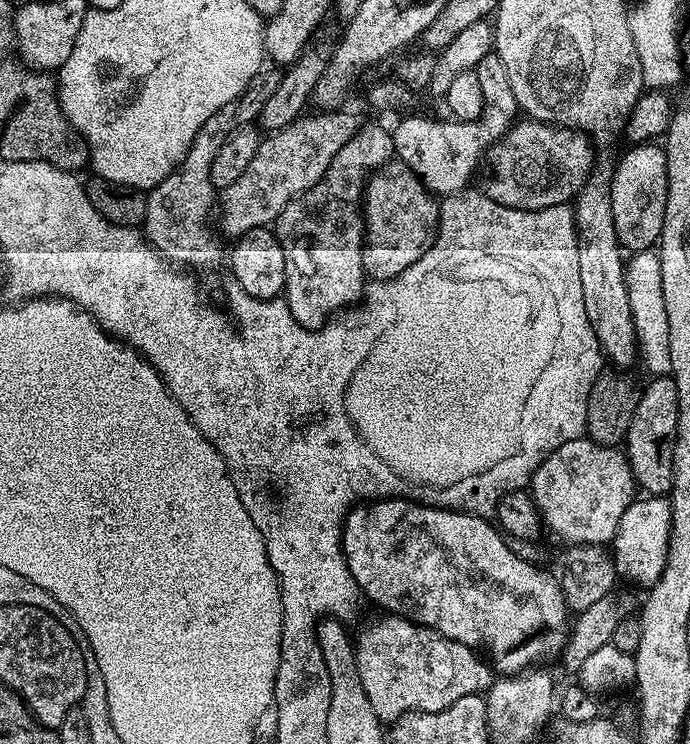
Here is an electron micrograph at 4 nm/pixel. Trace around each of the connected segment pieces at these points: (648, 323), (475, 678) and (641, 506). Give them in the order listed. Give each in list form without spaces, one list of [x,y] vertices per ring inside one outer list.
[[[651,249],[635,253],[627,261],[625,281],[631,302],[632,321],[636,328],[640,360],[643,360],[652,376],[665,376],[672,371],[670,366],[670,322],[666,322],[666,302],[662,298],[662,266],[659,253]]]
[[[403,616],[393,617],[392,623],[395,626],[378,626],[366,633],[355,649],[362,686],[381,721],[401,712],[437,712],[458,698],[484,694],[492,687],[493,671],[476,660],[473,649]]]
[[[651,494],[641,498],[633,499],[632,505],[622,514],[622,522],[618,522],[616,537],[610,542],[612,560],[616,564],[616,574],[621,581],[629,580],[632,584],[641,584],[647,590],[660,580],[667,566],[669,556],[669,541],[672,538],[672,505],[664,496]]]

